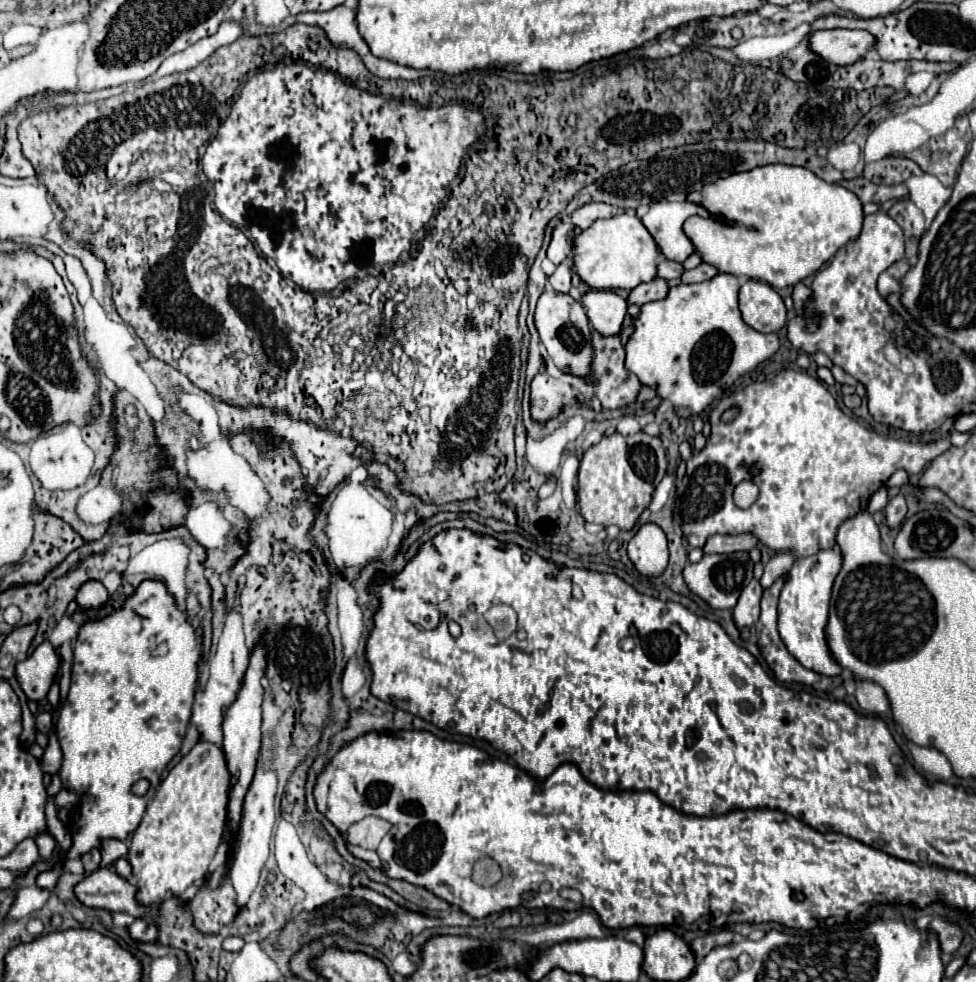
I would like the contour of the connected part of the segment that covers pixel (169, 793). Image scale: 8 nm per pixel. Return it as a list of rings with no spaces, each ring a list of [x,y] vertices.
[[[197,743],[161,781],[129,845],[129,863],[133,869],[133,881],[137,885],[135,899],[139,905],[151,907],[151,905],[161,905],[163,899],[181,897],[187,887],[191,887],[195,881],[201,881],[205,877],[227,823],[229,787],[231,785],[229,785],[225,755],[213,743]]]

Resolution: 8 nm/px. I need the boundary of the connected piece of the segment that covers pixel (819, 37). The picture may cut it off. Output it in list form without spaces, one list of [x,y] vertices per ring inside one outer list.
[[[813,31],[809,37],[811,49],[825,61],[835,65],[851,65],[865,57],[867,51],[875,49],[875,37],[869,31]]]

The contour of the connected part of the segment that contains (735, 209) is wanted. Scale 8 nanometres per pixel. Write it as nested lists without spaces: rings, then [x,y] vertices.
[[[791,165],[755,167],[753,171],[735,173],[729,175],[727,179],[719,179],[715,183],[705,185],[703,195],[705,195],[703,205],[713,215],[723,215],[735,221],[733,227],[697,215],[685,221],[683,225],[685,235],[693,241],[703,261],[717,267],[723,273],[759,279],[775,289],[791,287],[803,281],[805,277],[817,273],[827,261],[835,257],[835,253],[843,245],[847,245],[851,239],[857,239],[859,231],[863,229],[863,203],[859,203],[859,197],[841,185],[833,185],[815,177],[805,167],[791,167]]]

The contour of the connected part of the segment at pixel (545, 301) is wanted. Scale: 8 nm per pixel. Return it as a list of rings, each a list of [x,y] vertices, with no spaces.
[[[547,285],[535,309],[535,327],[539,331],[541,343],[547,347],[549,357],[561,371],[571,371],[571,375],[579,375],[581,379],[591,375],[591,329],[579,301]]]

